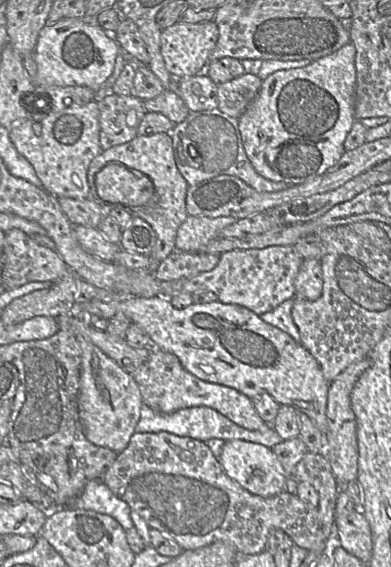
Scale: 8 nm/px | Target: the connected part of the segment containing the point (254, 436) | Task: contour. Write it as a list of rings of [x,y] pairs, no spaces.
[[[142,404],[140,411],[140,418],[135,426],[136,433],[157,433],[168,432],[180,437],[190,437],[193,439],[206,442],[209,439],[221,439],[228,440],[243,440],[252,443],[264,445],[267,448],[272,449],[275,445],[284,441],[278,433],[271,427],[265,426],[265,429],[260,430],[248,430],[244,429],[234,422],[223,416],[216,410],[206,407],[197,406],[179,409],[173,413],[163,414],[154,411],[146,404]]]

